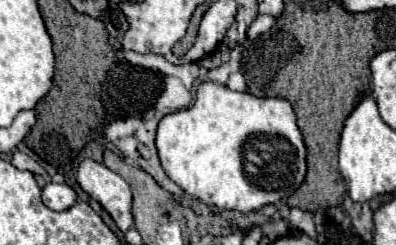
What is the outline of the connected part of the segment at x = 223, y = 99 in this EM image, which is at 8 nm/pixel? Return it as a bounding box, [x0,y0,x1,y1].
[158,83,306,213]

